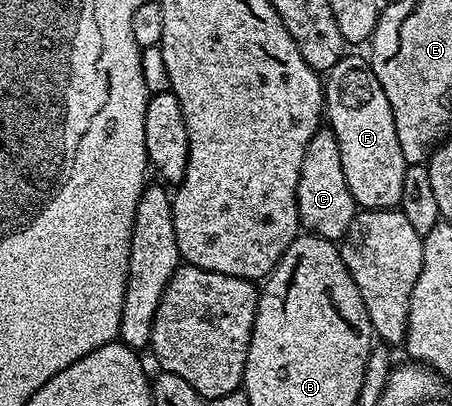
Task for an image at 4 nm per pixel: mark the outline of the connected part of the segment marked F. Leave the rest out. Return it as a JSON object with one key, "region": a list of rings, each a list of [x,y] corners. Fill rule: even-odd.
{"region":[[[344,54],[326,73],[325,120],[341,146],[341,170],[345,170],[345,182],[349,182],[356,205],[363,210],[399,208],[408,162],[397,142],[389,98],[364,57]]]}

